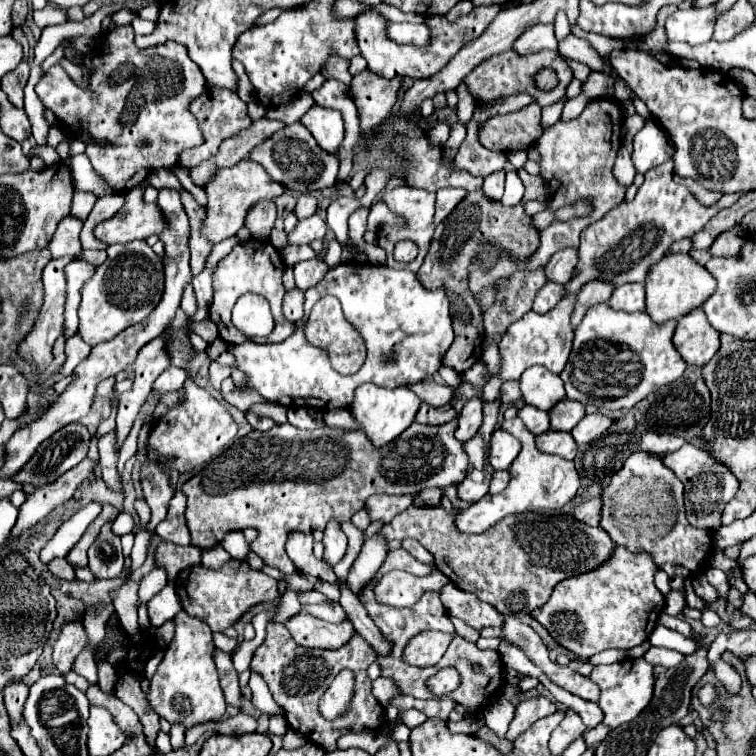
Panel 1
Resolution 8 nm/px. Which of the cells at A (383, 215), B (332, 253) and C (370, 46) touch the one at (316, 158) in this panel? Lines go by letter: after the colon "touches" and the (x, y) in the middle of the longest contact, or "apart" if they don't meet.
A: apart
B: apart
C: apart

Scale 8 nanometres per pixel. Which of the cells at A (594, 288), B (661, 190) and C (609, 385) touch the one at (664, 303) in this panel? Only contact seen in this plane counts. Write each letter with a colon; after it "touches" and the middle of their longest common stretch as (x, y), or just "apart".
A: apart
B: touches (653, 266)
C: touches (655, 321)

